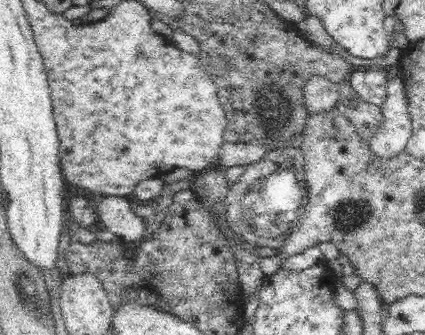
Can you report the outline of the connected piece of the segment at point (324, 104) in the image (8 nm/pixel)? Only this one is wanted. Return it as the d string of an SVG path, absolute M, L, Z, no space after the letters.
M312 74L304 85L304 98L308 115L328 111L337 106L339 89L326 76Z

